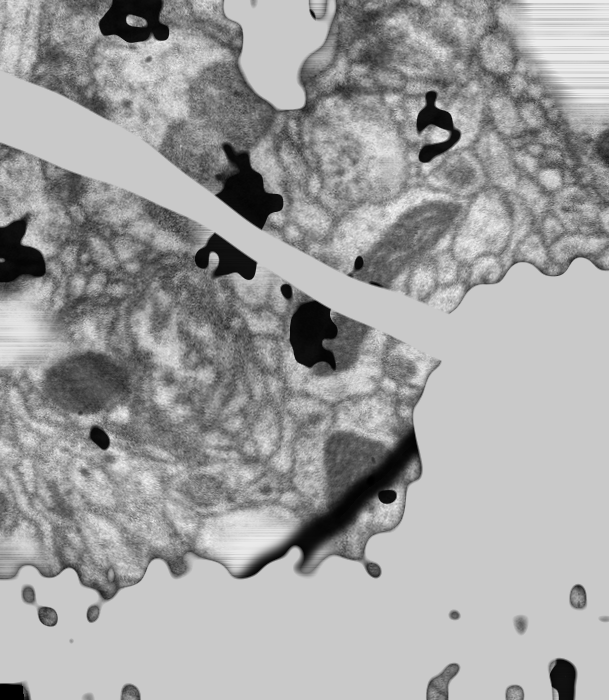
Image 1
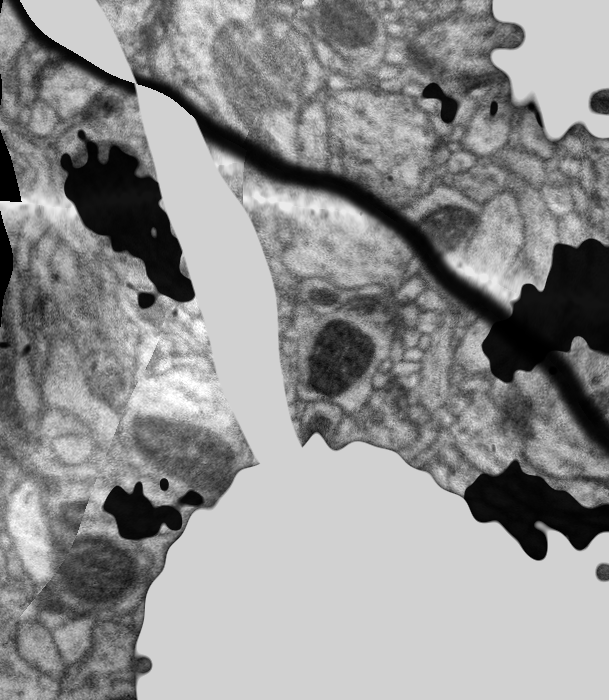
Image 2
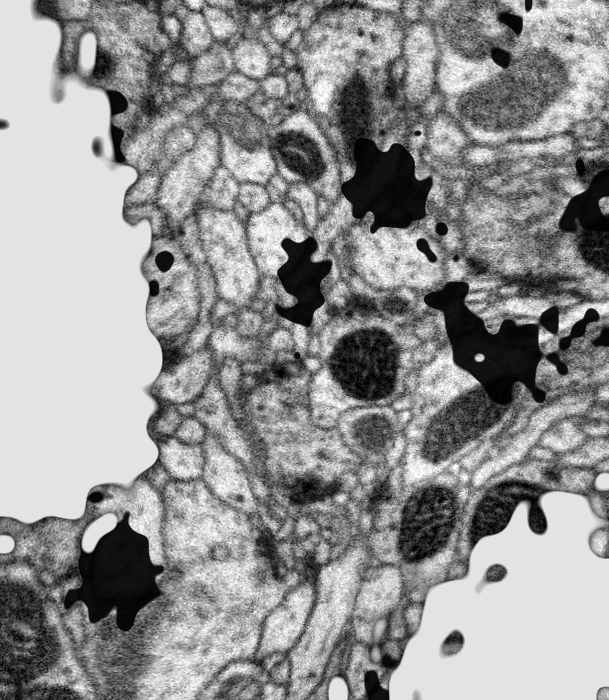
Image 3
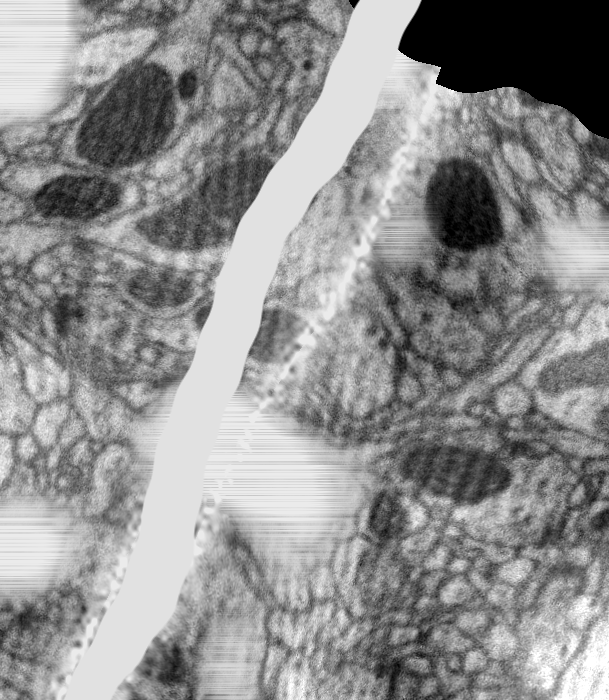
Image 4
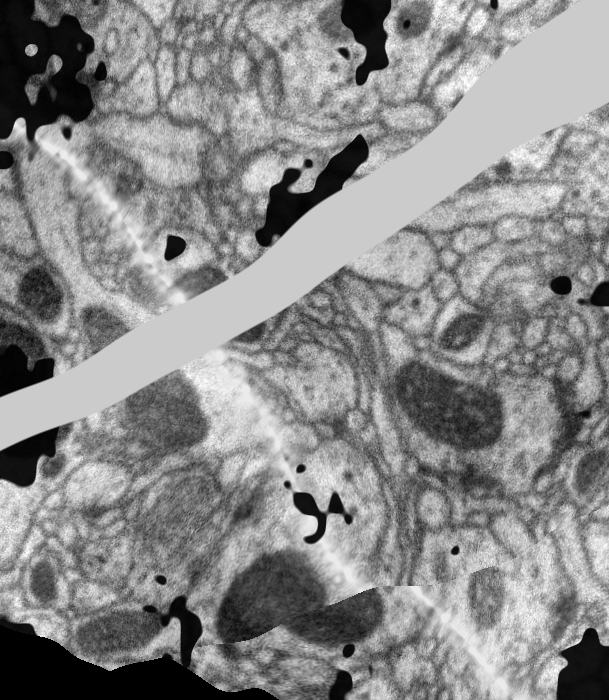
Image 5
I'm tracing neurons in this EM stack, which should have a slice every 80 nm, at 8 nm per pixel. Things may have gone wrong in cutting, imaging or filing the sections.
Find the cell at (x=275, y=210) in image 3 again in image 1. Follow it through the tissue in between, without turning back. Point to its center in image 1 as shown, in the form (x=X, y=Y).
(x=429, y=362)

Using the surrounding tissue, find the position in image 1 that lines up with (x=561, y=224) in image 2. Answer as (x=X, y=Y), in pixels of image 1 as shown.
(x=554, y=194)

